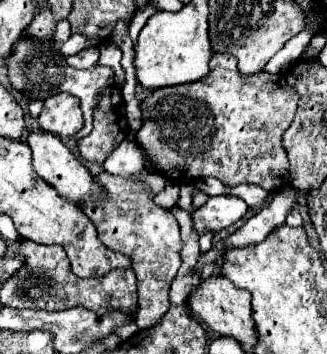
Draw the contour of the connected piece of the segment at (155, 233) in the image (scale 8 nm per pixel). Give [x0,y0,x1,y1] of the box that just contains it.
[81,171,181,329]

